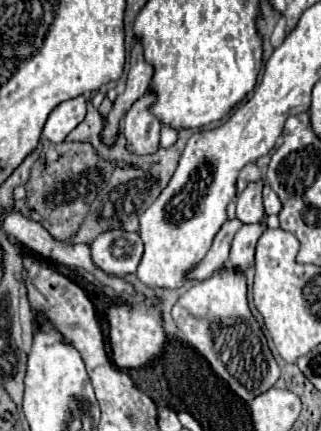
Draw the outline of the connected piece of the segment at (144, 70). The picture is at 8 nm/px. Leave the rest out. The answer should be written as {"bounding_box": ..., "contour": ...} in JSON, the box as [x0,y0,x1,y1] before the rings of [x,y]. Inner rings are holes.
{"bounding_box":[103,40,153,142],"contour":[[[135,40],[133,50],[131,50],[131,68],[127,74],[127,88],[113,102],[113,108],[107,116],[107,126],[103,130],[103,138],[107,142],[113,142],[113,136],[119,130],[119,122],[125,116],[125,112],[129,110],[129,106],[149,90],[151,78],[153,78],[153,66],[149,62],[145,62],[145,58],[143,58],[141,40]]]}

